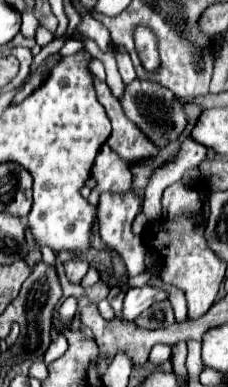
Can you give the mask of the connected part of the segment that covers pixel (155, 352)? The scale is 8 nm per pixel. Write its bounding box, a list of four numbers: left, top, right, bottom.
[149,344,171,366]

